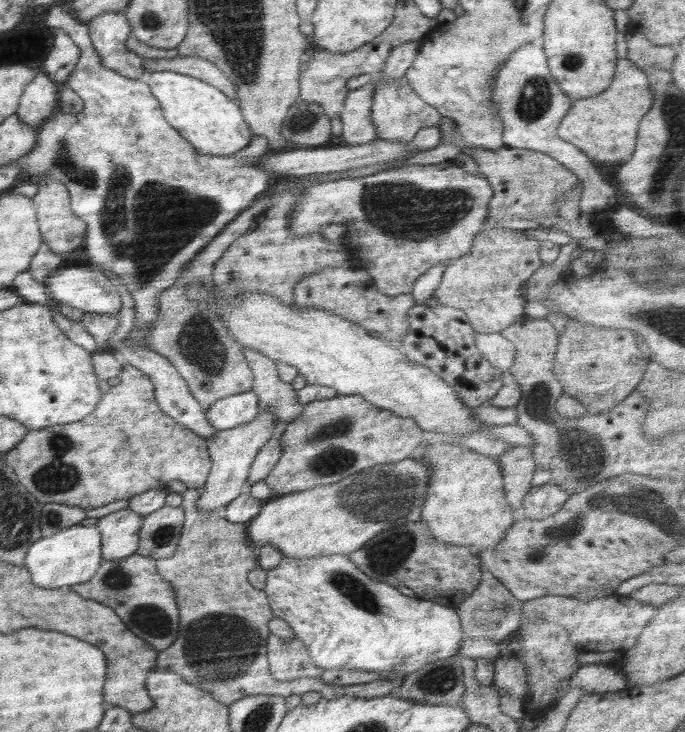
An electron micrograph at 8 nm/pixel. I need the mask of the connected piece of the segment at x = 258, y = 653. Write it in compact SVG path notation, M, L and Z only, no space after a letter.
M204 486L187 489L183 497L181 508L185 513L180 540L172 556L156 560L158 573L166 580L172 590L179 608L178 636L168 648L161 650L156 658L156 669L170 670L183 677L185 681L206 691L214 700L230 706L235 700L243 696L280 695L286 698L292 694L300 695L306 690L317 690L324 698L332 699L342 695L370 698L390 694L400 679L367 682L357 685L332 685L319 678L294 679L291 681L277 681L269 672L268 641L269 622L275 617L270 609L267 594L263 590L254 588L248 582L248 574L258 567L258 551L248 542L247 523L233 523L223 517L222 510L206 514L197 512L196 500L199 500Z

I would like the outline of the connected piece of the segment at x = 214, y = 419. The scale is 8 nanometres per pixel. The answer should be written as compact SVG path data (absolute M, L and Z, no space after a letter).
M254 391L226 396L206 409L206 417L219 432L236 428L259 414L258 403L258 395Z

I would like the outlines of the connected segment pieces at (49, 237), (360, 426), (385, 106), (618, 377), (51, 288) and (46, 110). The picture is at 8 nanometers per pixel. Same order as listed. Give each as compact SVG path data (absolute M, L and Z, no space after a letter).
M40 176L34 180L34 183L38 185L38 191L32 201L36 203L36 218L41 238L52 252L66 257L72 250L85 244L87 224L72 212L71 198L64 184L48 176Z
M338 394L304 404L302 414L281 430L283 454L263 480L277 496L340 482L368 468L408 459L423 438L422 429L412 418L381 409L362 395Z
M405 76L398 78L398 80L382 80L382 82L378 79L376 85L375 96L371 108L372 124L374 124L374 128L376 128L376 139L386 140L386 142L398 142L400 146L408 144L408 146L414 147L411 142L414 140L414 136L416 136L416 132L418 132L420 128L438 126L438 122L442 120L443 116L434 107L424 103L424 100L421 100L413 92Z
M570 322L564 330L564 334L558 338L558 348L554 354L552 371L556 374L561 384L562 392L574 397L585 406L588 414L600 414L611 411L617 404L620 404L636 385L642 380L647 369L649 359L644 357L636 346L634 336L628 330L610 330L610 328L594 328Z
M64 265L58 272L48 276L44 280L46 292L52 295L52 299L59 304L67 304L74 308L79 308L86 313L105 314L118 316L122 302L116 287L102 271L95 270L90 266L66 266Z
M37 69L34 79L22 94L16 110L18 117L34 130L40 129L41 124L56 112L58 108L56 96L60 93L60 89L61 85Z

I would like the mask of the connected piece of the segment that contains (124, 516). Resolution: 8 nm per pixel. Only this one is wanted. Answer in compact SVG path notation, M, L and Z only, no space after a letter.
M126 509L98 519L95 527L101 534L103 561L123 559L136 553L142 518L142 515Z

